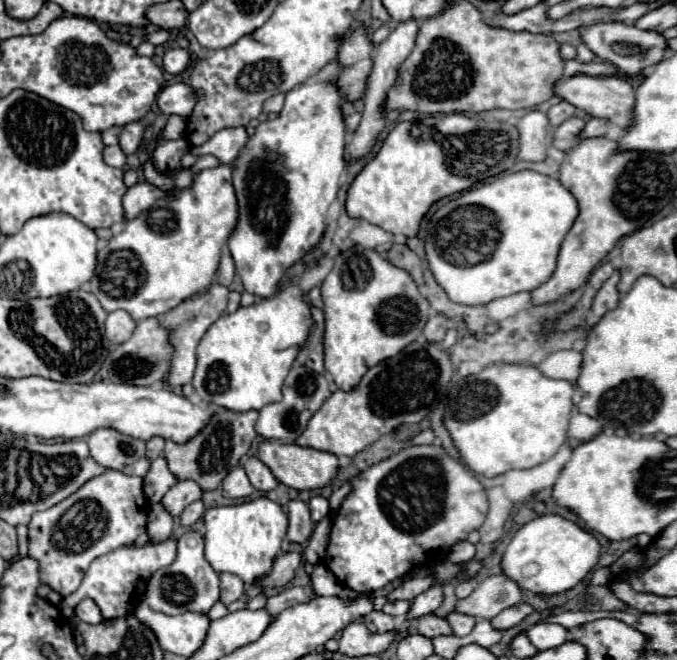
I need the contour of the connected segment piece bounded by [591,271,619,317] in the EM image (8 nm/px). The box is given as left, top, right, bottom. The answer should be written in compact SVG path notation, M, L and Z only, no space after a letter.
M615 271L605 283L603 287L597 291L593 303L591 303L591 311L601 317L605 315L605 311L611 311L613 307L617 307L619 303L619 291L617 291L617 283L619 283L619 271Z

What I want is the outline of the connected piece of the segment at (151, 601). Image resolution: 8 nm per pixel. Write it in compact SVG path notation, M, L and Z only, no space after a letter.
M187 531L177 541L177 557L171 565L161 567L151 575L145 589L145 603L153 611L161 611L165 615L181 615L187 611L207 613L213 603L219 599L219 575L203 557L203 537L195 531Z

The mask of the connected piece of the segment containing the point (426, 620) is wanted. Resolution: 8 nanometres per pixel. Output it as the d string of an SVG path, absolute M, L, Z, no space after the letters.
M429 613L429 615L423 615L421 619L415 621L415 629L417 633L433 639L433 637L439 637L439 635L451 635L451 627L445 619L437 617L435 613Z

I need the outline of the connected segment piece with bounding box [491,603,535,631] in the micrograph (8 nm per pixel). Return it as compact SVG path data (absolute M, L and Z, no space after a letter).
M519 603L519 605L513 605L513 607L501 611L497 617L491 619L491 623L493 623L495 629L507 631L507 629L519 625L519 623L521 623L527 615L531 615L533 611L535 611L535 609L533 609L529 603Z

